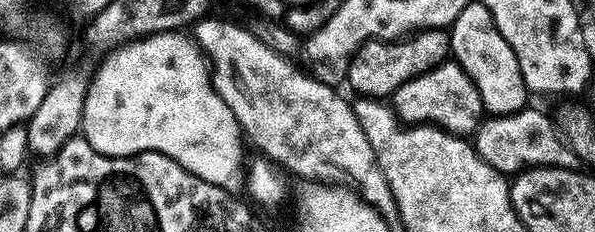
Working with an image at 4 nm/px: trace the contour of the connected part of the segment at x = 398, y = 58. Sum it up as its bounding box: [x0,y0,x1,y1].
[347,29,451,99]

